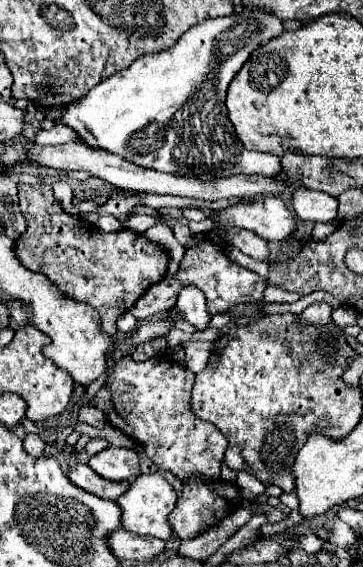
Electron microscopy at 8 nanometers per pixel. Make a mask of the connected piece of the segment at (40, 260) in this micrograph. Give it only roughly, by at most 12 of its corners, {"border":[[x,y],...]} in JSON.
{"border":[[21,183],[16,257],[104,333],[166,275],[166,249],[68,215]]}

